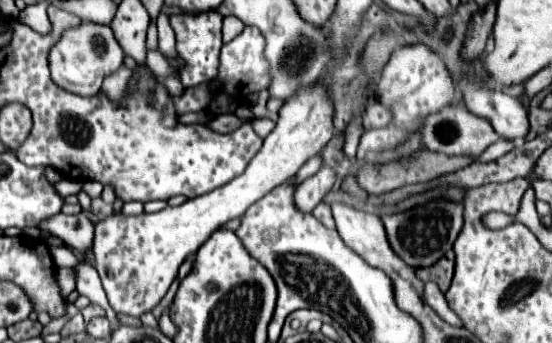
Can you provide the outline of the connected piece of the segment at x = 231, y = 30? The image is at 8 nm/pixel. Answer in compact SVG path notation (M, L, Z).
M226 17L224 19L224 31L222 31L222 35L224 35L224 43L228 43L228 41L232 41L234 37L238 37L242 31L244 31L244 23L242 21L238 21L236 17Z

